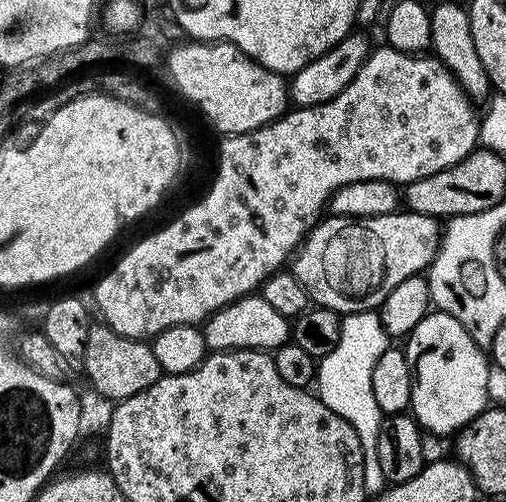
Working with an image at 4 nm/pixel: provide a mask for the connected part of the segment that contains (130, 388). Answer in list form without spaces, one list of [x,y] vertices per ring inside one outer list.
[[[97,323],[87,335],[87,351],[80,364],[85,368],[85,377],[93,384],[93,389],[109,403],[131,399],[139,391],[147,391],[151,383],[162,377],[159,359],[155,359],[152,344],[148,340],[136,337],[124,337],[110,329],[104,323]]]

